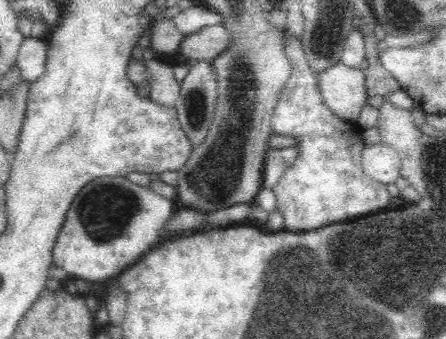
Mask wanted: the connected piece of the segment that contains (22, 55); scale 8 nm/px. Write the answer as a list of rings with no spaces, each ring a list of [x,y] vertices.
[[[27,37],[18,50],[16,65],[22,78],[29,83],[37,80],[45,70],[48,44],[45,39]]]

